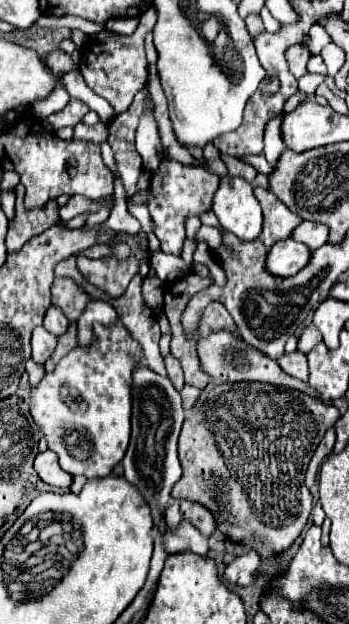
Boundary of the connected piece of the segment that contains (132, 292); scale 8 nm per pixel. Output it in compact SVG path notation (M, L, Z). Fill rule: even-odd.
M136 275L130 281L126 293L120 295L118 299L110 299L110 303L118 311L122 325L142 345L144 357L146 357L146 365L152 371L156 371L158 375L166 375L166 367L162 363L164 357L160 355L160 349L158 349L160 327L158 327L156 315L146 307L144 299L142 299L140 285L142 285L142 277Z

